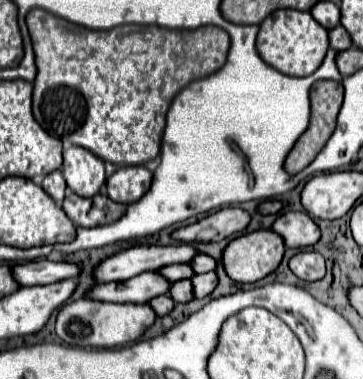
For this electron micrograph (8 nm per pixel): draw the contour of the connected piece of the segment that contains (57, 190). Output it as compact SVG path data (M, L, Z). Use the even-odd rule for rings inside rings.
M55 170L53 174L47 174L47 176L43 178L41 186L43 186L43 190L45 190L45 192L47 192L47 194L57 202L57 204L61 204L61 202L63 202L67 184L65 184L65 180L63 180L61 170Z

